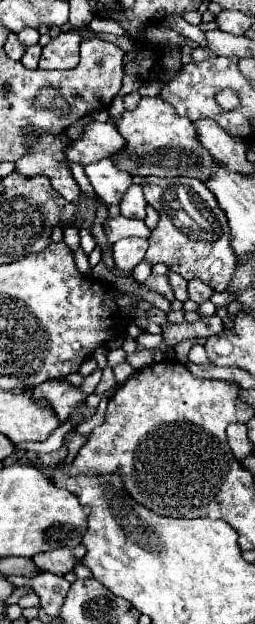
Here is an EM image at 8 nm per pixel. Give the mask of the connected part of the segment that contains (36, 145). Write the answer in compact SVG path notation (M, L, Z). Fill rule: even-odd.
M40 135L42 139L32 141L32 151L16 161L16 171L22 175L46 175L52 187L70 203L78 203L82 191L72 177L70 163L66 159L66 135Z

